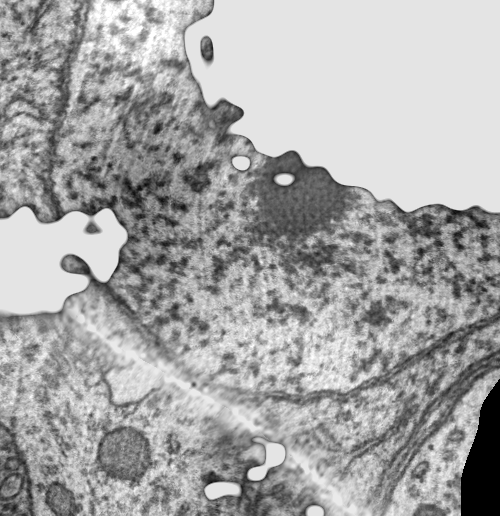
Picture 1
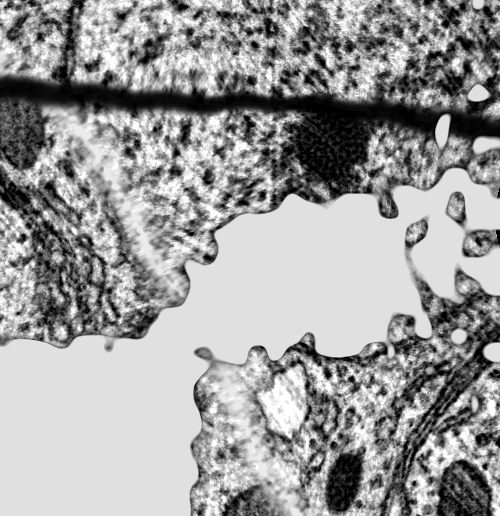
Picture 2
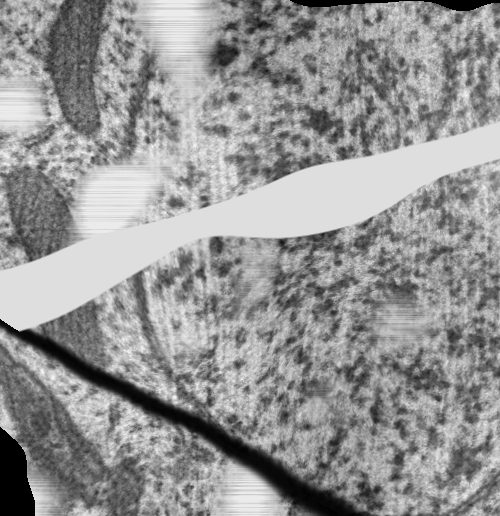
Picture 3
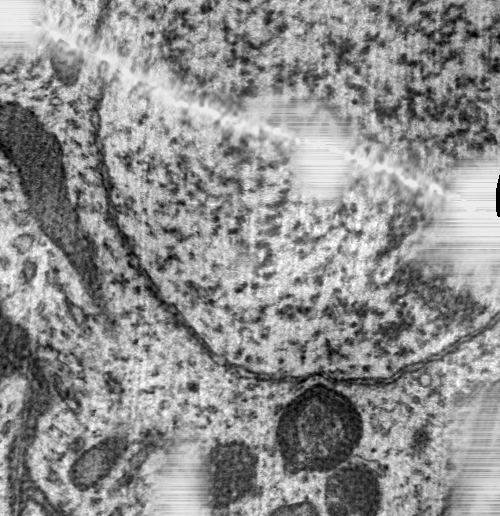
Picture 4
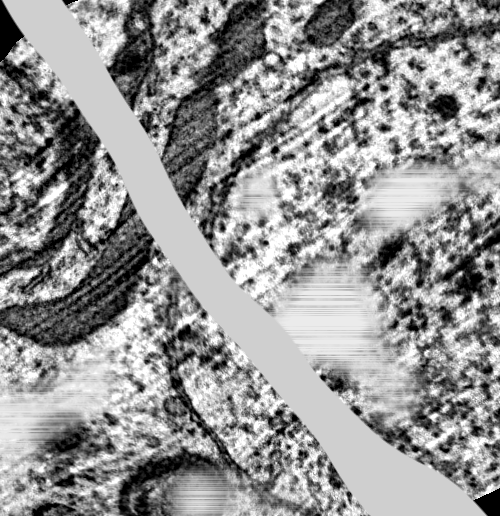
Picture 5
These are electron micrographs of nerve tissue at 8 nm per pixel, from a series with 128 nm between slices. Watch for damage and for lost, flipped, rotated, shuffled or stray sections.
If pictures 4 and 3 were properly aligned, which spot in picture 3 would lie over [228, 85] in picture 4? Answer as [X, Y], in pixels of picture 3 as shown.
[306, 150]

